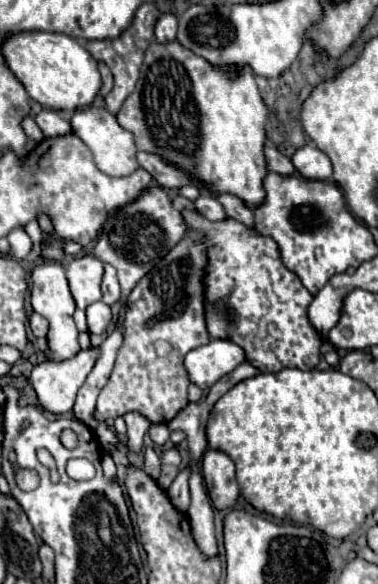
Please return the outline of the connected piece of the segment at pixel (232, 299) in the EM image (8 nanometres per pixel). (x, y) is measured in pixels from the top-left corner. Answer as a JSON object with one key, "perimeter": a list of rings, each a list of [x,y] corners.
{"perimeter":[[[181,210],[181,216],[187,230],[203,234],[203,244],[207,246],[203,306],[209,336],[241,346],[245,360],[259,372],[315,368],[321,340],[307,318],[307,306],[313,296],[297,274],[285,268],[277,242],[257,234],[255,228],[247,228],[235,218],[213,222],[197,210]]]}

